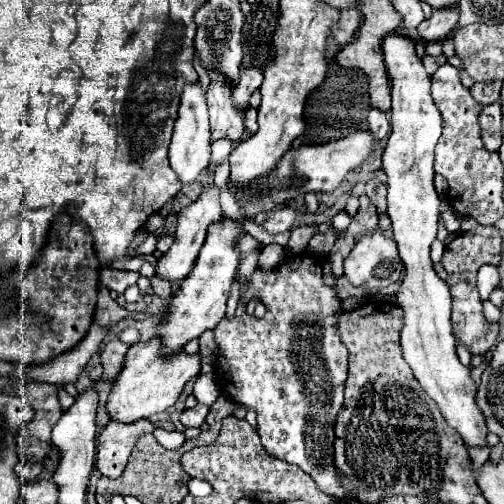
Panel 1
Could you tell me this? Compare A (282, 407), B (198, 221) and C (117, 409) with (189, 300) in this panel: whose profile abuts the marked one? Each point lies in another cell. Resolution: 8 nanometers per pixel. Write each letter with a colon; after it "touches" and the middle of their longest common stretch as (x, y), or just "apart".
A: touches (219, 321)
B: touches (201, 247)
C: touches (163, 346)

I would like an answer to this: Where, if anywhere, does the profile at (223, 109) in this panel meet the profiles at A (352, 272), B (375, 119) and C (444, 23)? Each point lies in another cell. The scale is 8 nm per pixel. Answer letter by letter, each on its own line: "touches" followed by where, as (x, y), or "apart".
A: apart
B: apart
C: apart

